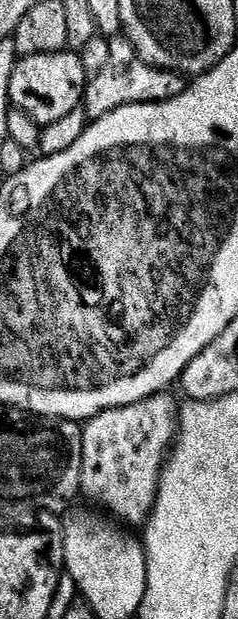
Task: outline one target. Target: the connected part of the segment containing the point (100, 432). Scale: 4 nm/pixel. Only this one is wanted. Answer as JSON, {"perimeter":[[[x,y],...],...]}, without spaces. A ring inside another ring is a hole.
{"perimeter":[[[160,393],[133,405],[114,407],[86,420],[81,430],[83,456],[79,489],[82,498],[92,499],[96,508],[104,507],[99,509],[120,524],[142,528],[155,507],[159,474],[177,434],[174,397],[171,393]]]}

